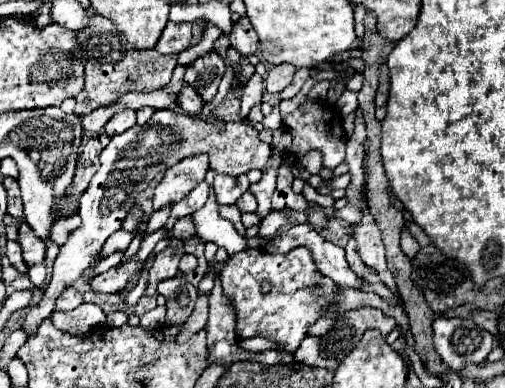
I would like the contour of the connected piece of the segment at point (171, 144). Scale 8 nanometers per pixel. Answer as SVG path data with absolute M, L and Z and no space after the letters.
M155 110L153 118L145 126L135 126L119 136L113 136L109 146L101 152L101 166L97 174L93 176L87 192L83 192L81 196L79 216L83 224L61 246L61 252L53 266L51 284L43 292L41 302L27 312L27 318L21 324L21 330L27 334L27 338L35 336L39 324L51 316L51 312L55 310L55 300L63 292L63 288L71 286L71 282L77 280L95 262L105 240L121 228L125 216L135 202L135 196L145 190L159 172L175 166L187 156L207 154L211 158L211 152L215 152L215 162L211 162L215 172L237 176L247 174L253 168L263 170L263 166L271 158L271 146L263 144L257 134L259 132L255 128L239 122L227 122L223 128L215 128L197 115L185 115L175 110Z

